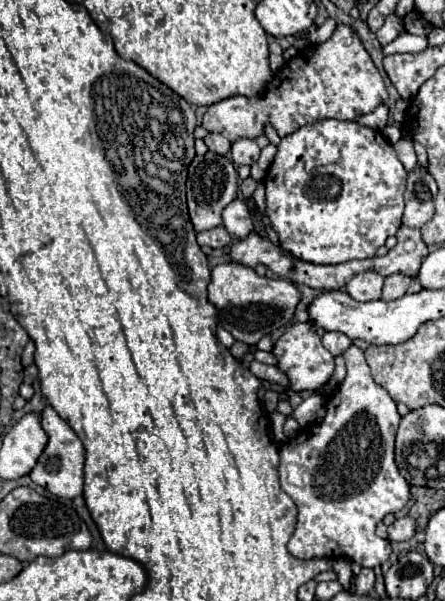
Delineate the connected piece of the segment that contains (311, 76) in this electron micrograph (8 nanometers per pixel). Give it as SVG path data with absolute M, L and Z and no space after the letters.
M340 24L326 42L298 50L298 54L272 76L260 98L251 101L245 96L232 96L220 100L206 110L202 126L208 132L218 132L234 142L238 138L264 136L264 128L272 124L278 136L284 138L304 124L324 118L358 120L360 116L374 112L376 106L386 100L386 84L360 36L352 26Z

